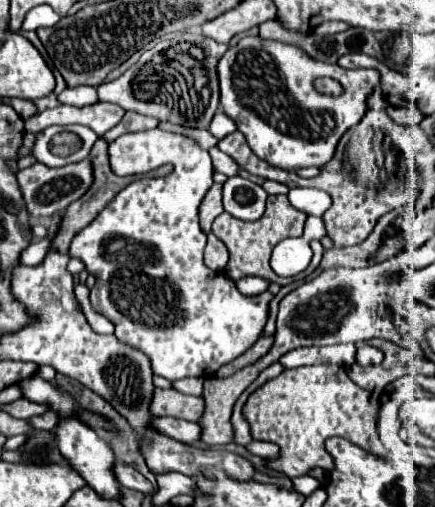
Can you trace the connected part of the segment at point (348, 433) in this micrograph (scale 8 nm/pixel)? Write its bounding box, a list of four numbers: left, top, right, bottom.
[243,365,410,477]

